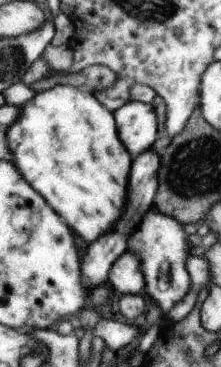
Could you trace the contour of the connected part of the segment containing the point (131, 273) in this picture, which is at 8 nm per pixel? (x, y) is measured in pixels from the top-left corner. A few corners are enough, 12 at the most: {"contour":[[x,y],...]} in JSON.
{"contour":[[125,251],[110,267],[114,296],[143,292],[135,253]]}

